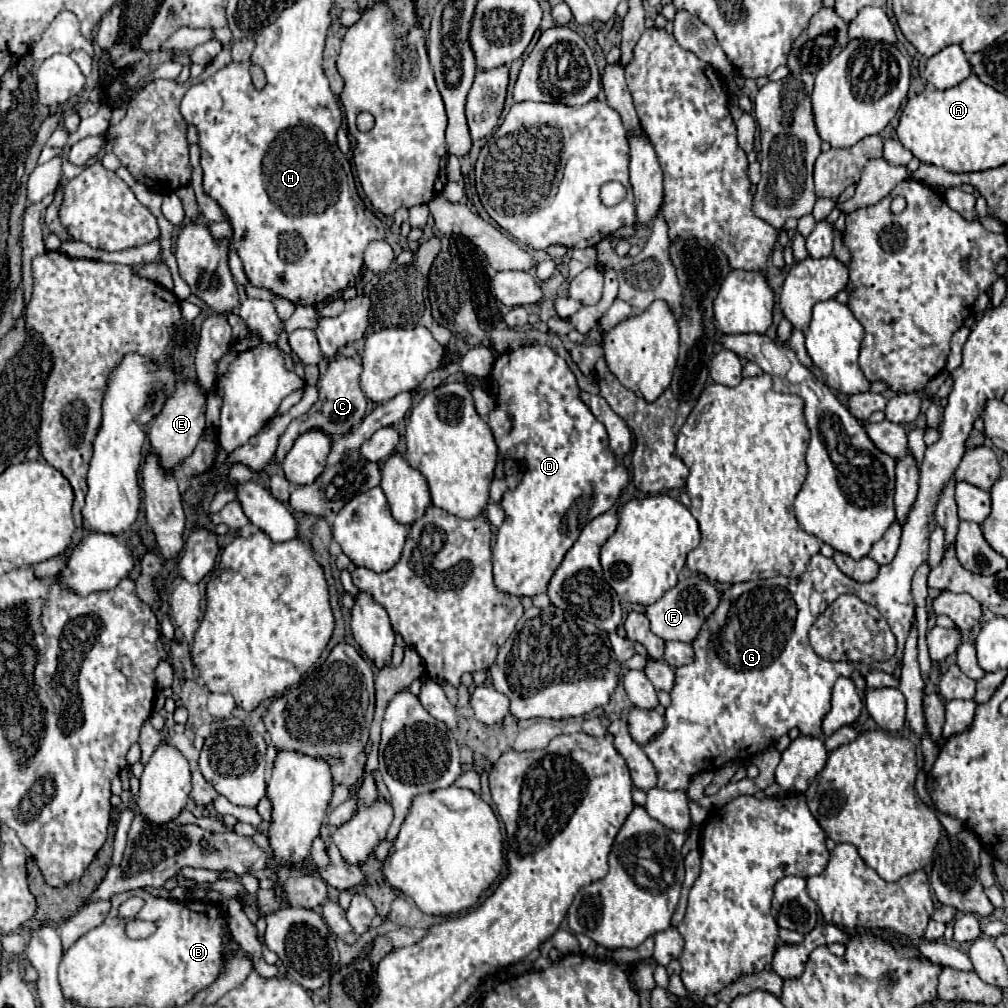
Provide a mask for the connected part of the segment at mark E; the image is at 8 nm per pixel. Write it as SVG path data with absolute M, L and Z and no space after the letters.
M181 380L177 382L175 394L165 402L161 414L149 428L151 452L157 452L157 456L161 456L161 468L165 468L165 472L175 472L181 466L181 460L185 460L185 456L191 456L203 432L205 432L205 396L201 394L197 382Z

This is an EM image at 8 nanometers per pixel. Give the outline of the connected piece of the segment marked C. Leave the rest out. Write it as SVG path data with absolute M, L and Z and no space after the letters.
M341 356L341 358L335 358L333 362L329 362L327 372L319 378L319 398L317 398L317 402L313 404L313 408L311 408L307 414L295 418L295 420L287 426L287 430L281 434L279 444L277 444L277 452L275 452L275 462L277 462L277 466L281 466L283 458L285 458L287 452L291 450L293 442L295 442L297 436L303 434L305 430L321 428L323 432L327 432L327 434L331 434L333 438L337 438L337 436L343 436L343 434L351 432L351 428L357 426L357 424L363 420L365 410L367 410L367 398L365 398L365 394L363 394L361 388L359 388L359 378L361 378L361 362L359 362L359 360Z

